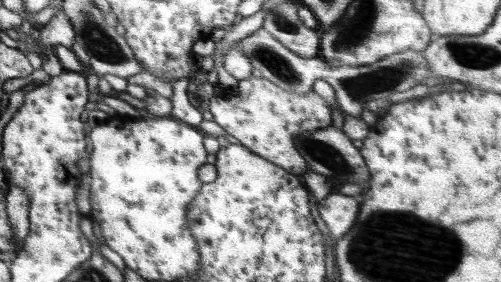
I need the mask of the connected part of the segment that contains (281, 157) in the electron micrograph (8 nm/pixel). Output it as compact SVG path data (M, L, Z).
M252 75L246 80L238 81L234 86L224 87L220 93L210 96L209 100L211 128L225 135L229 134L235 141L298 177L312 169L300 155L296 139L304 132L330 126L333 123L332 112L336 111L313 89L306 96L289 93L279 89L275 83L268 82L263 76L256 78Z

